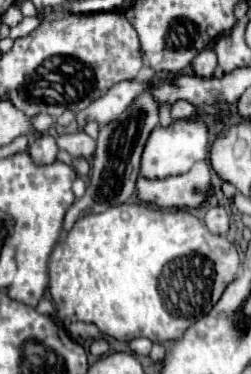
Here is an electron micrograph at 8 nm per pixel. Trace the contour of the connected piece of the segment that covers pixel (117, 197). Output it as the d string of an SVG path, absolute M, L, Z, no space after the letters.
M144 92L138 96L132 106L120 114L116 120L100 128L98 144L94 152L94 164L92 164L92 176L90 186L86 188L84 198L76 200L72 208L68 210L64 218L64 234L84 216L104 212L112 206L120 206L130 200L130 196L136 192L136 178L140 174L140 156L144 150L144 144L150 136L150 132L158 126L158 102L152 98L150 92Z

